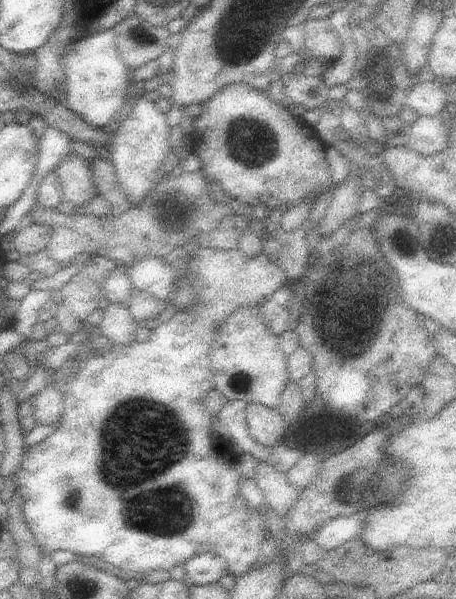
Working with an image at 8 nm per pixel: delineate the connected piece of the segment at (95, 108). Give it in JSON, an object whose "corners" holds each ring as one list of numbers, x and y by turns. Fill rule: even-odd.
{"corners":[[112,28,98,30,94,34,82,34,82,38,70,42,62,54,64,70,64,104,82,117,88,125,102,128,116,121,116,112,123,112,130,80,130,70,118,50,116,36]]}

